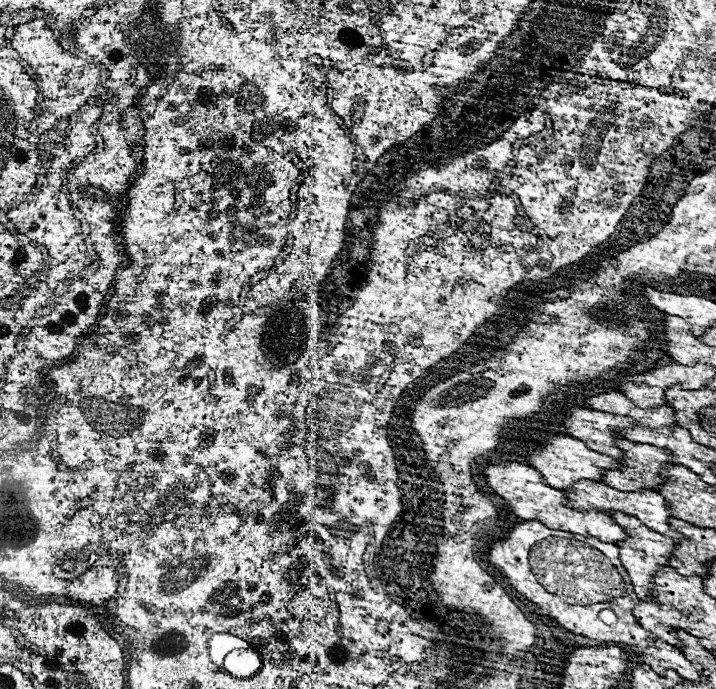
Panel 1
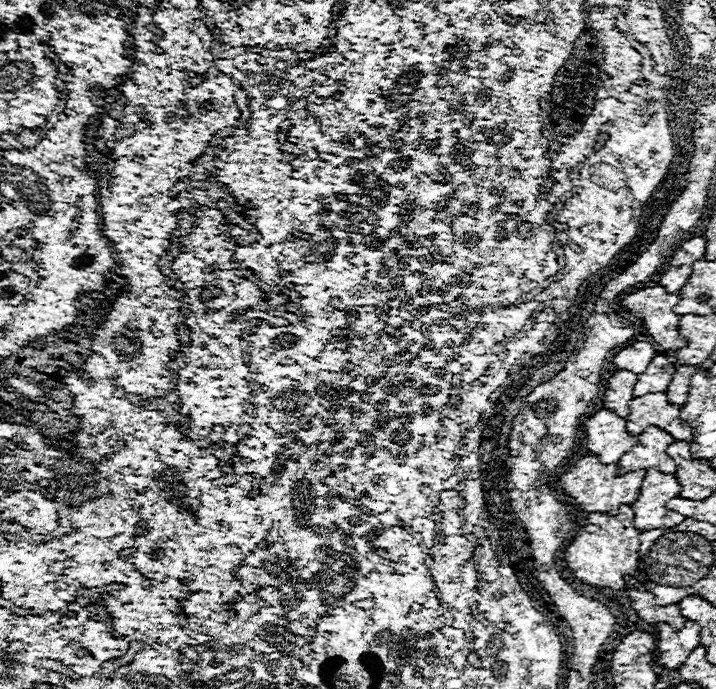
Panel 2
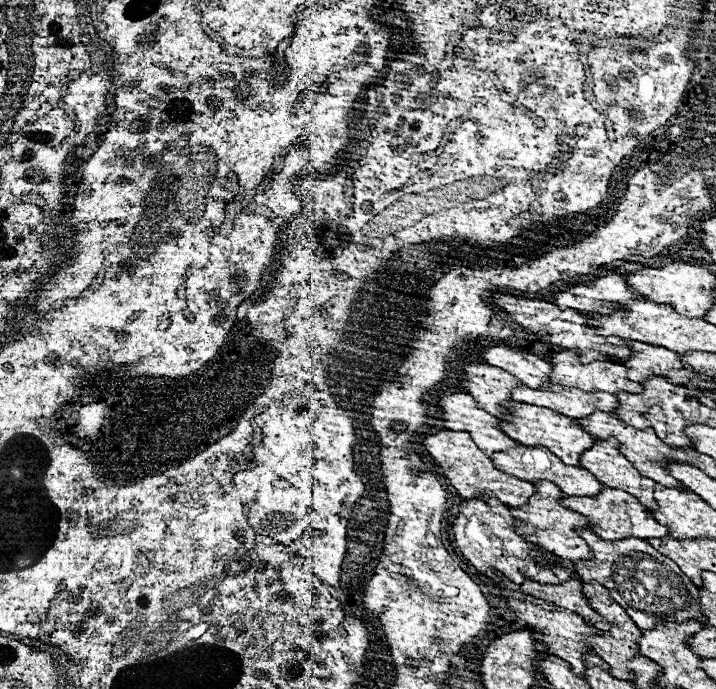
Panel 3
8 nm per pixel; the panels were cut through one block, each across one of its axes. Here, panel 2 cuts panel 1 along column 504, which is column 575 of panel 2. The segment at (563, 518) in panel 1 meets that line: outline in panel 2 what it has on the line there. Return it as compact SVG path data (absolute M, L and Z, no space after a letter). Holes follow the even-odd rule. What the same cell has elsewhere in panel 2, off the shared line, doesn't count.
M592 454L592 456L584 456L578 462L574 462L560 476L560 486L562 486L566 496L574 498L576 504L580 504L580 508L584 512L602 512L602 514L608 514L608 516L616 516L620 504L634 504L636 502L644 474L646 472L638 470L638 472L632 472L632 474L616 476L616 464L604 466L600 462L600 458L596 454Z

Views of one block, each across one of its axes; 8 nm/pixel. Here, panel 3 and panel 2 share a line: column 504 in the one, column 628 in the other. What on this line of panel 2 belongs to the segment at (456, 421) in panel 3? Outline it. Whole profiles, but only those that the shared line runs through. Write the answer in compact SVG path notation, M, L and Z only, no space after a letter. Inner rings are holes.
M600 410L584 422L586 428L586 444L592 454L598 454L602 464L614 464L626 454L632 446L636 446L638 436L630 436L626 432L626 420L616 416L610 410Z

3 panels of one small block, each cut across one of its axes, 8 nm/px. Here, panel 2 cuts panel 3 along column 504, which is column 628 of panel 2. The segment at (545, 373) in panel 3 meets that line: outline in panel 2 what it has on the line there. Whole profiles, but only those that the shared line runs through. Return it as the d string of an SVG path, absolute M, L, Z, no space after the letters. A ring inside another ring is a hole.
M636 342L636 344L620 350L614 356L612 364L618 370L630 370L634 374L642 374L648 368L648 364L654 358L654 354L656 354L656 350L652 348L652 344L648 344L648 342Z

